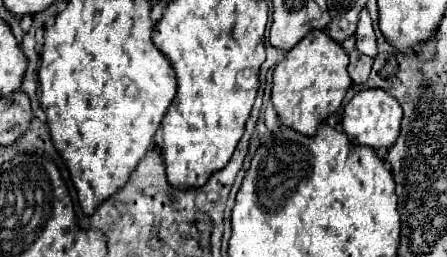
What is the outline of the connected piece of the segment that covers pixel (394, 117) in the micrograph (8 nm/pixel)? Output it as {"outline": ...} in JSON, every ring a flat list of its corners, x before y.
{"outline":[[362,89,356,93,342,113,342,131,348,135,350,143,368,145,372,149,388,149,398,139,402,121,402,107,390,97,386,91,380,89]]}

